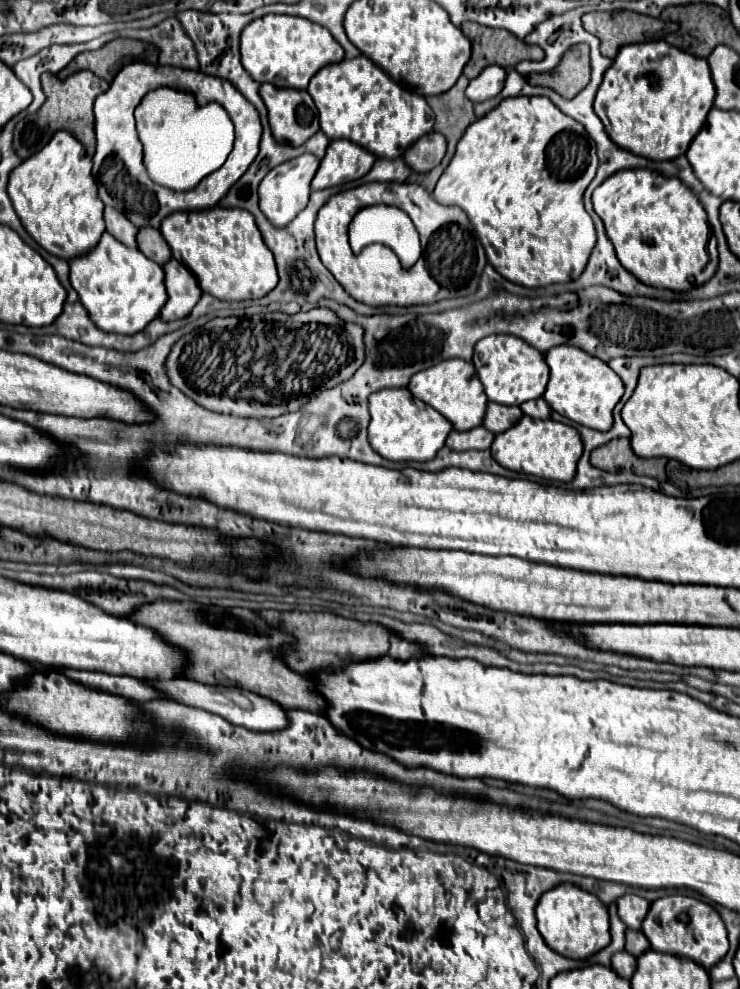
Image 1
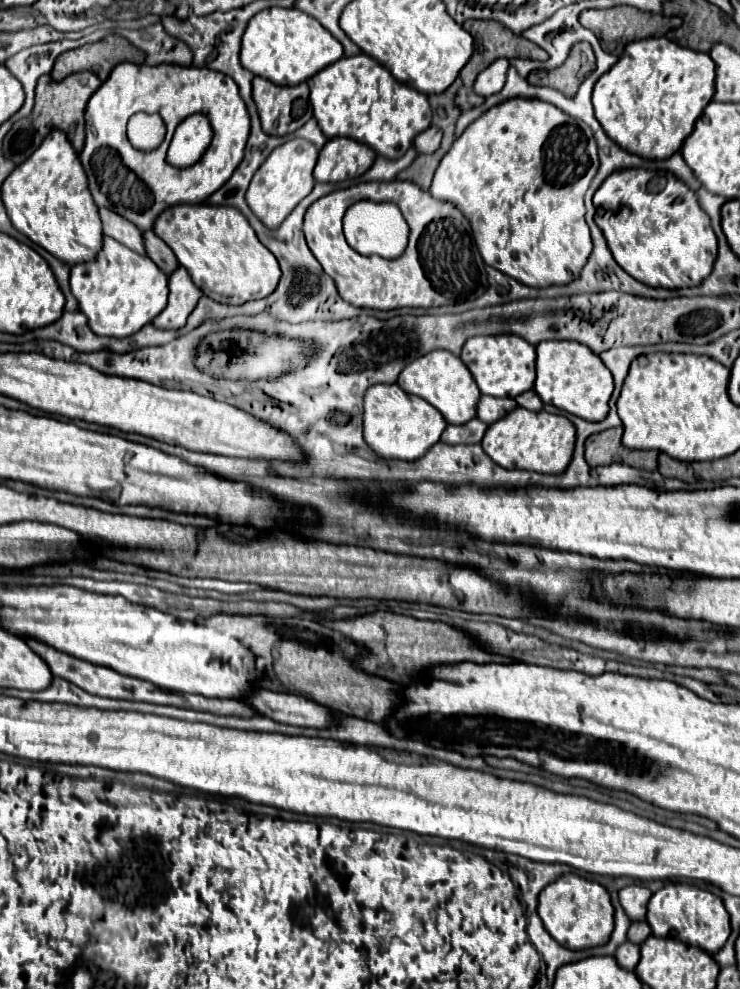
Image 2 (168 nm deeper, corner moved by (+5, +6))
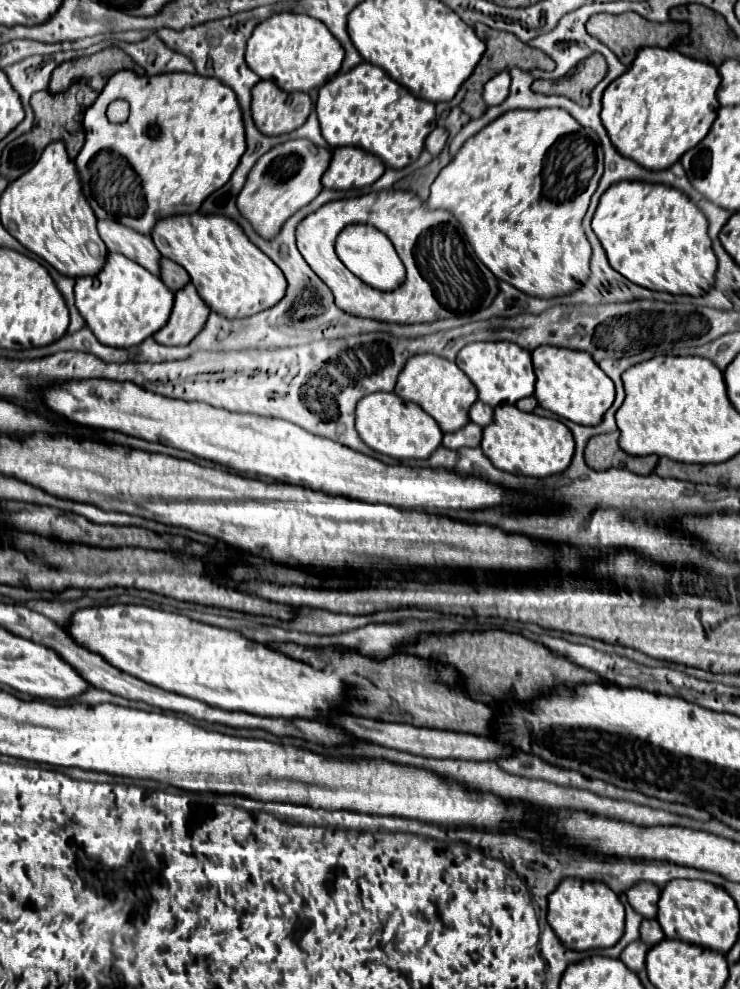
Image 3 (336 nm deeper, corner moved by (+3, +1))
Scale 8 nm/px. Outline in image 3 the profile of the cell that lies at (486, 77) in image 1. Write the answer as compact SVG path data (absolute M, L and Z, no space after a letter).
M504 70L500 74L496 74L494 78L488 80L488 84L484 86L484 102L488 106L496 106L502 104L508 96L508 88L510 88L510 74Z

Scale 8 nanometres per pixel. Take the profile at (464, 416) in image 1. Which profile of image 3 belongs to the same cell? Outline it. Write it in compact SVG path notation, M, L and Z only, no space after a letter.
M434 354L412 356L398 376L394 394L398 394L402 400L416 402L418 406L422 406L432 418L436 418L436 422L444 432L454 432L464 428L470 422L468 412L472 404L478 400L478 390L470 382L470 378L454 362Z

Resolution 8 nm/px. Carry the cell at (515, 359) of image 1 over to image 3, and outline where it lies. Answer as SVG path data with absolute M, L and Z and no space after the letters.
M474 342L464 346L456 356L458 368L478 388L478 398L484 404L516 404L520 398L534 394L534 366L528 350L512 342Z

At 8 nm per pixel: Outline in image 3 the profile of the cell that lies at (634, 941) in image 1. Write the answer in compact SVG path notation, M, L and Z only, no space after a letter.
M642 920L642 926L640 926L640 940L642 942L646 942L648 946L654 946L662 938L664 938L664 934L662 934L660 924L656 920Z

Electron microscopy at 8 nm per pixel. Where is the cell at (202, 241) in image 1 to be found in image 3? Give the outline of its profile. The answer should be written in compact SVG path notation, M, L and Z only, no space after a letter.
M180 214L156 222L152 242L162 256L178 262L196 286L202 300L212 312L226 318L244 318L266 308L272 308L286 292L286 278L282 270L256 248L244 230L234 220L224 216Z

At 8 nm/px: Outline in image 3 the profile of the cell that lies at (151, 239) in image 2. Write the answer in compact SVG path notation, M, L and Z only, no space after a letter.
M162 258L162 260L160 260L160 278L162 278L162 282L164 282L172 292L180 290L180 288L190 280L190 278L188 278L188 272L186 272L182 266L178 266L176 262L168 260L168 258Z

